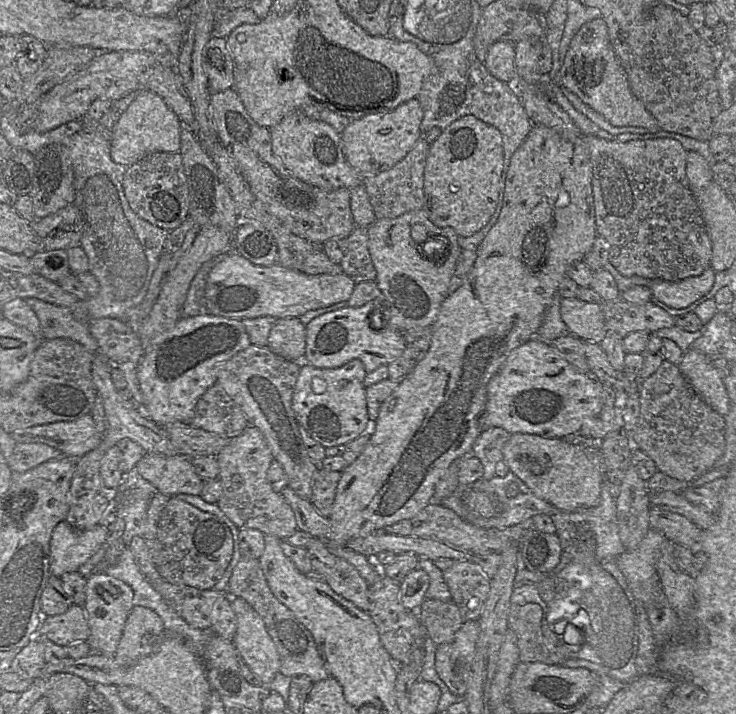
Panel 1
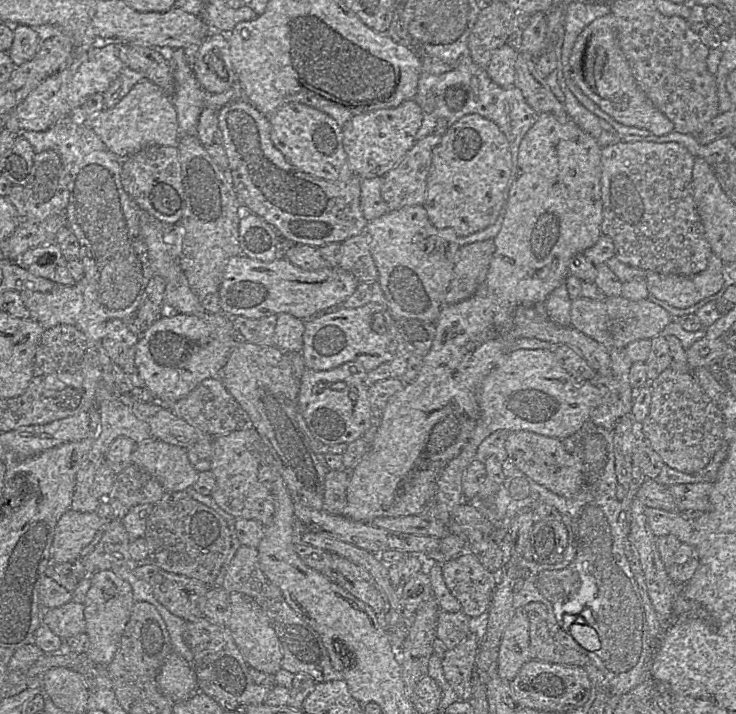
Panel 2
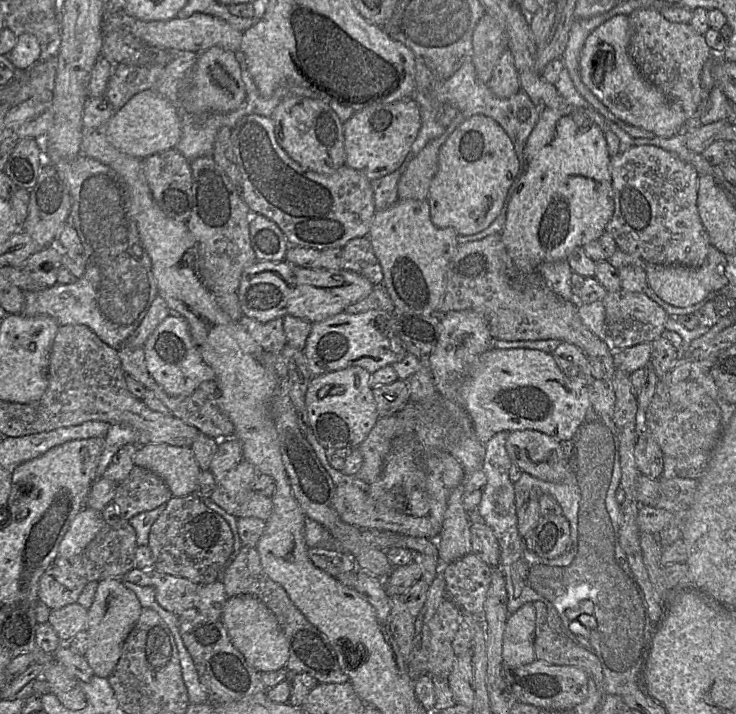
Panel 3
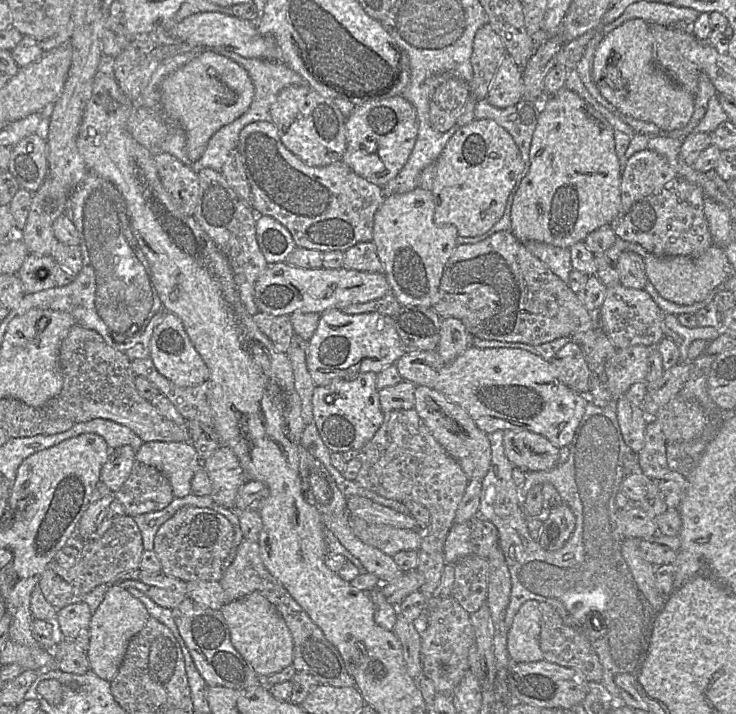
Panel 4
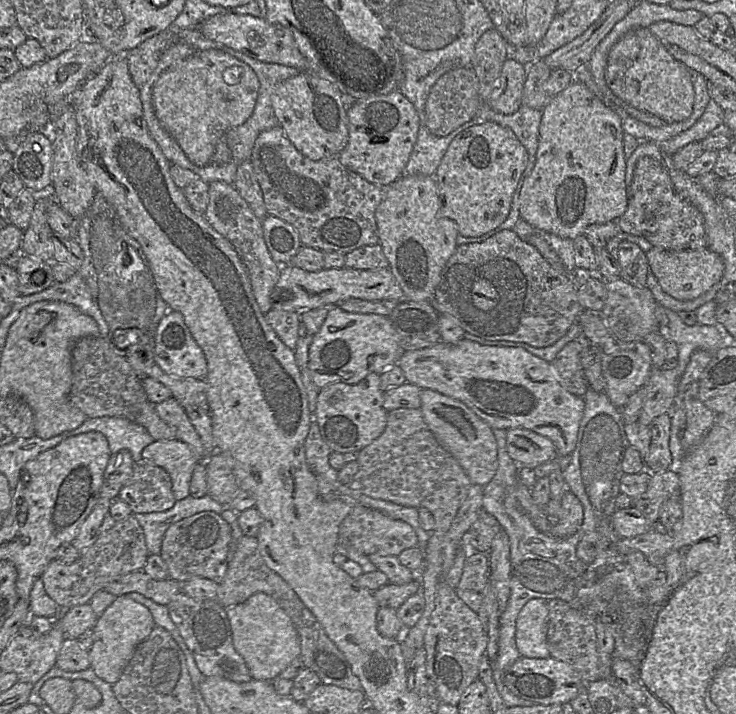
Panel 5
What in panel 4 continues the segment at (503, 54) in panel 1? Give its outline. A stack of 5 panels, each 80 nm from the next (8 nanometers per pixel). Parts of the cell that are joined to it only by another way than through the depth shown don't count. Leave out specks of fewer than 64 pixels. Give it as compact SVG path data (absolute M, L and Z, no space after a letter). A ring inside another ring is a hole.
M508 54L499 65L486 99L499 109L513 106L523 99L523 69Z

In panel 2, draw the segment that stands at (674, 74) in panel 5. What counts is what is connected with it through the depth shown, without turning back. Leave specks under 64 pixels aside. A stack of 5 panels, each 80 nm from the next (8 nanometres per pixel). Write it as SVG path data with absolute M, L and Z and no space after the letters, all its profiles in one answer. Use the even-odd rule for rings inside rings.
M612 14L599 17L577 37L569 59L572 78L584 95L615 121L649 130L656 136L674 131L674 124L657 109L637 84L619 46L617 22Z

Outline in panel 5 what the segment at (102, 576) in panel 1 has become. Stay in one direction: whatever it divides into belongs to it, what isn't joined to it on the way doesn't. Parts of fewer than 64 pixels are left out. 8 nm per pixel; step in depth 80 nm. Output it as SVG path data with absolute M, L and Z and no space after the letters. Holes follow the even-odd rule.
M126 595L116 597L98 617L93 627L94 641L88 651L90 667L99 678L111 685L115 684L131 660L136 647L150 635L155 626L152 614L147 607Z

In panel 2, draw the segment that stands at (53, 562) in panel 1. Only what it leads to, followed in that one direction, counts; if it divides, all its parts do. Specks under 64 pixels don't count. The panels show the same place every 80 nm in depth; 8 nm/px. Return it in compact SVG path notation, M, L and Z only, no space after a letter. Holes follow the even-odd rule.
M68 510L57 522L51 546L51 558L55 563L73 561L103 528L97 512L81 513Z

